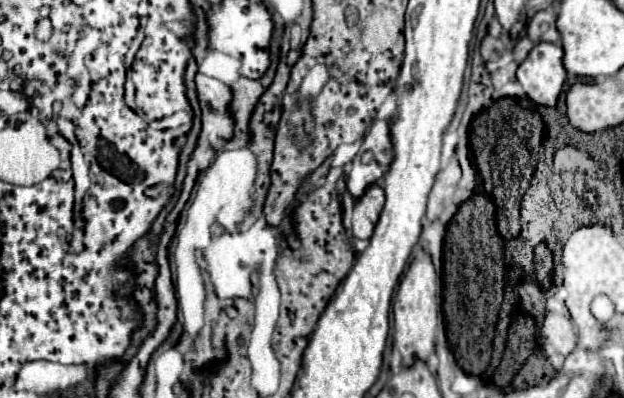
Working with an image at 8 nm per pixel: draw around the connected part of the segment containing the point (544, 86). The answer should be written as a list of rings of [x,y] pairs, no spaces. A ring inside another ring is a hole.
[[[539,42],[517,68],[517,80],[525,94],[543,106],[555,106],[565,82],[563,50],[551,42]]]

